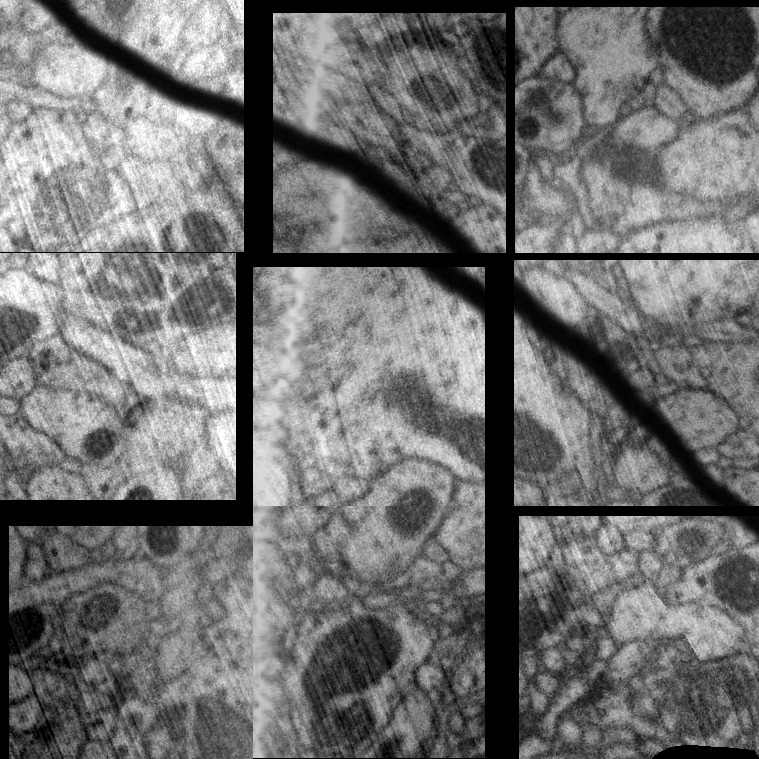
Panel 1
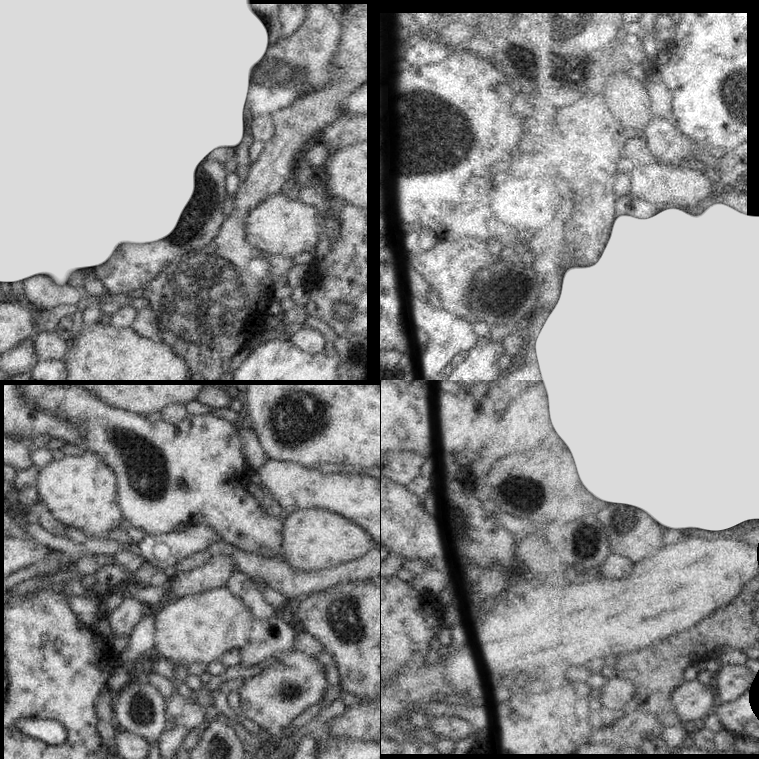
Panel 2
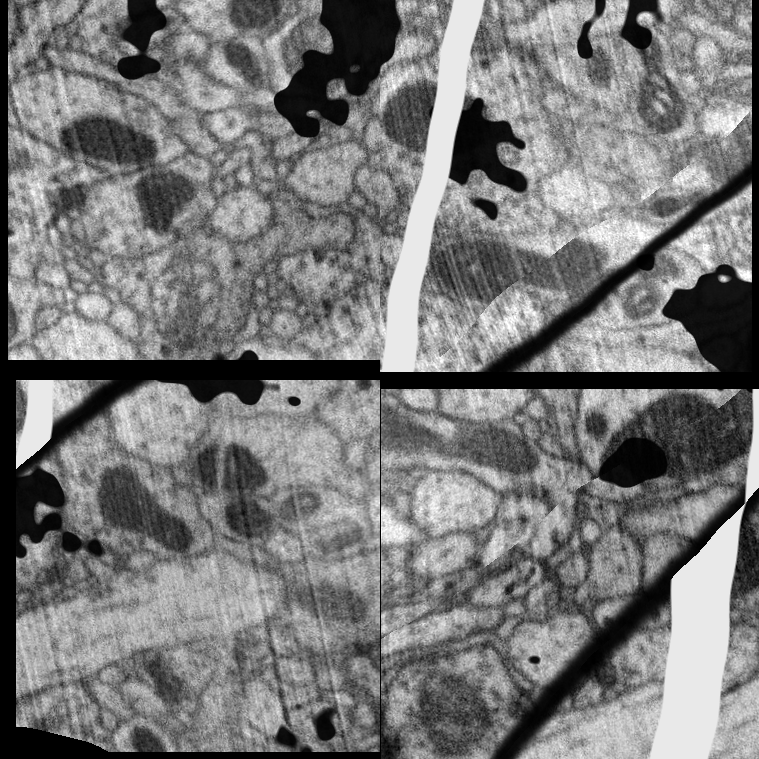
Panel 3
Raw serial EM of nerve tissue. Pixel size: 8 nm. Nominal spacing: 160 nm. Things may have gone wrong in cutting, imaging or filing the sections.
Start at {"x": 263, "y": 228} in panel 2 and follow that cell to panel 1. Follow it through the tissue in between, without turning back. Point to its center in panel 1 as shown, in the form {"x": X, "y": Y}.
{"x": 559, "y": 303}

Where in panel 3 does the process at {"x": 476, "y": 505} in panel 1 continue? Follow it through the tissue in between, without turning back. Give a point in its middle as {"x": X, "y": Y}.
{"x": 615, "y": 565}

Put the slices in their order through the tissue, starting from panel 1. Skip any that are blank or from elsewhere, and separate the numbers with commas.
1, 3, 2

